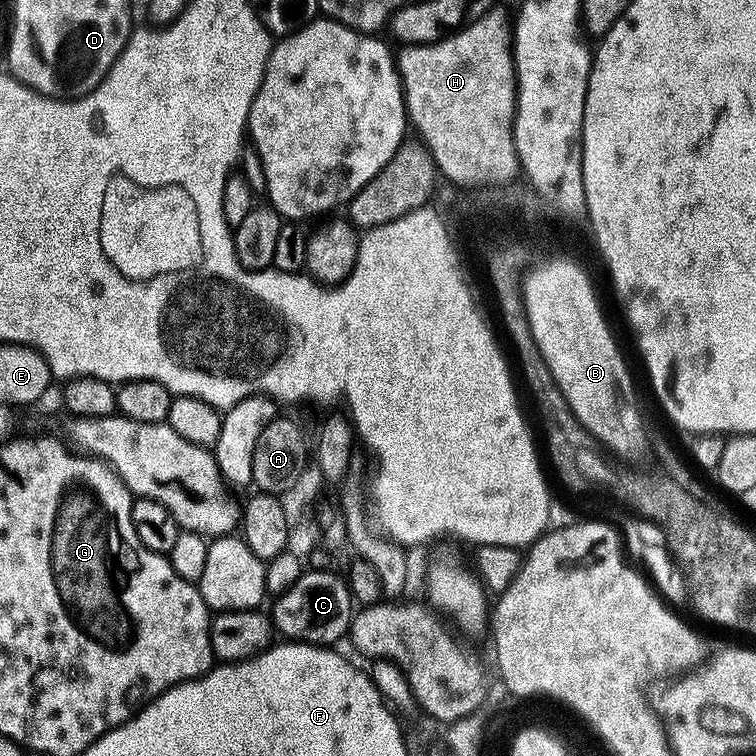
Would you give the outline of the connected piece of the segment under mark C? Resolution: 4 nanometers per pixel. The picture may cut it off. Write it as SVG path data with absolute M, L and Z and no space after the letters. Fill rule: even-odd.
M332 570L305 571L298 578L298 582L294 582L294 586L290 586L290 590L279 593L273 600L276 601L272 604L270 619L275 631L279 633L279 635L281 632L281 634L284 635L281 637L287 638L289 641L332 646L335 645L335 640L340 640L343 636L345 639L345 637L349 635L354 615L354 601L352 599L351 590L348 588L343 575L335 576Z

